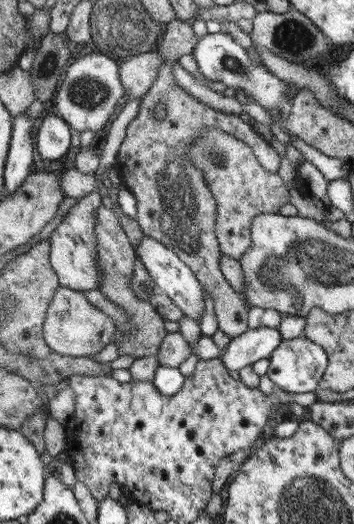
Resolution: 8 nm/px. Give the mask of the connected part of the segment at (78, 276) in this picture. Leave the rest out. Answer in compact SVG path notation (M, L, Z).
M87 195L83 199L79 199L79 203L75 207L71 207L65 215L65 219L55 227L55 231L49 237L51 243L51 265L57 271L59 283L63 287L75 289L75 291L93 291L93 289L101 289L105 275L105 269L101 265L101 255L99 255L99 241L97 241L97 233L95 233L95 223L91 219L91 207L93 199L97 199L99 203L99 195Z

